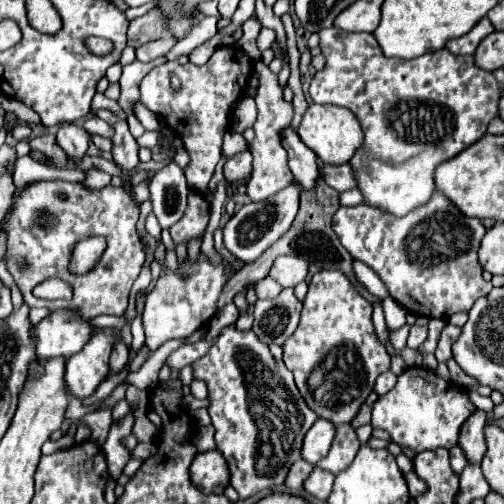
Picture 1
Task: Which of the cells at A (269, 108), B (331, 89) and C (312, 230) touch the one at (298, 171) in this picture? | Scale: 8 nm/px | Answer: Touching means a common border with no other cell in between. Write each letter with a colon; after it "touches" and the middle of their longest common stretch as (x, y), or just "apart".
A: touches (286, 151)
B: apart
C: touches (313, 185)

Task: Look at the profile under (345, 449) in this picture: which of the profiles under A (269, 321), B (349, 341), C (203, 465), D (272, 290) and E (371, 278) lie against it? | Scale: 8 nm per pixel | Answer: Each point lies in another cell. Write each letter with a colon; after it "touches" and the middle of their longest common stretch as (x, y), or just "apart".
A: apart
B: touches (342, 424)
C: apart
D: apart
E: apart

